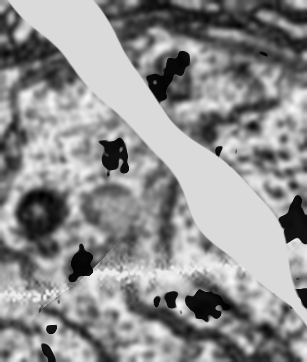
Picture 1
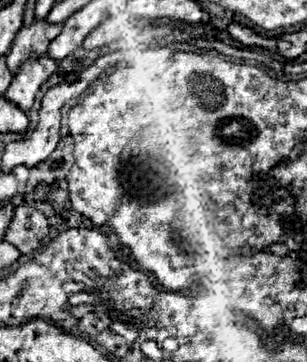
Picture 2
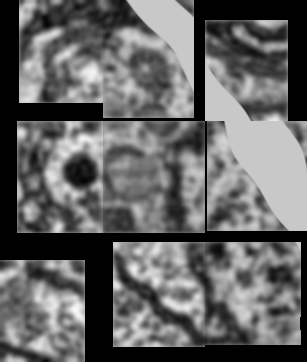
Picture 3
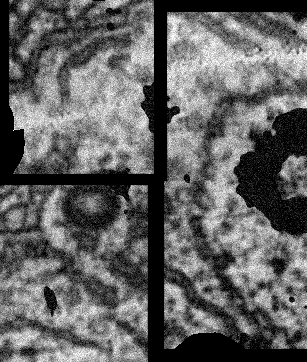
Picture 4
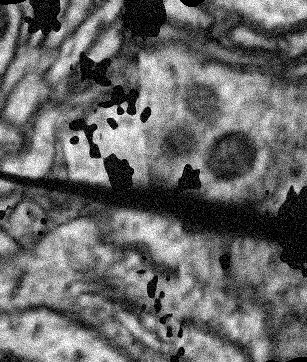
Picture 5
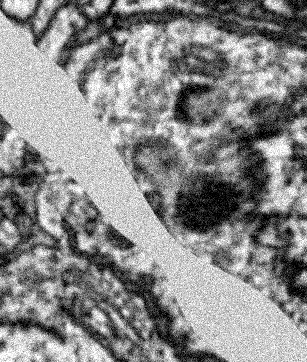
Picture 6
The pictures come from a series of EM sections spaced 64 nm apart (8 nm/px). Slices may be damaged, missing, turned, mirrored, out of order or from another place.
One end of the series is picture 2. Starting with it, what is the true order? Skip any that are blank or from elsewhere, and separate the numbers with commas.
2, 5, 6, 3, 1, 4

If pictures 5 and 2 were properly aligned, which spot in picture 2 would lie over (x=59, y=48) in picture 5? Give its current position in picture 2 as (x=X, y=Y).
(x=66, y=19)

